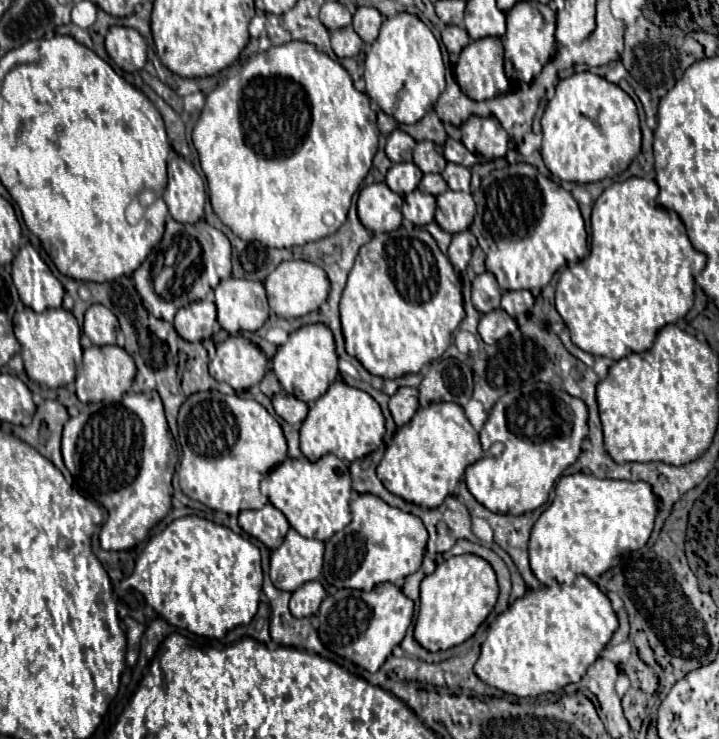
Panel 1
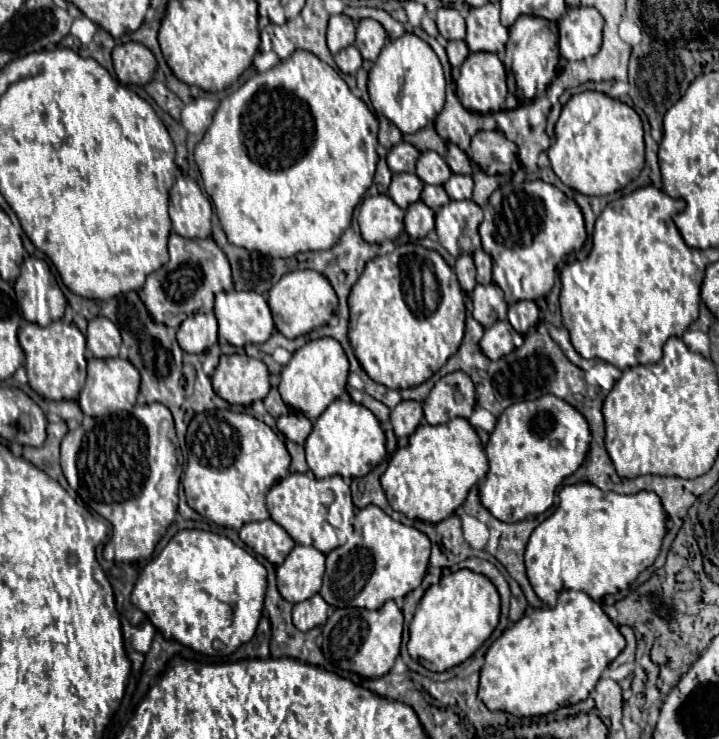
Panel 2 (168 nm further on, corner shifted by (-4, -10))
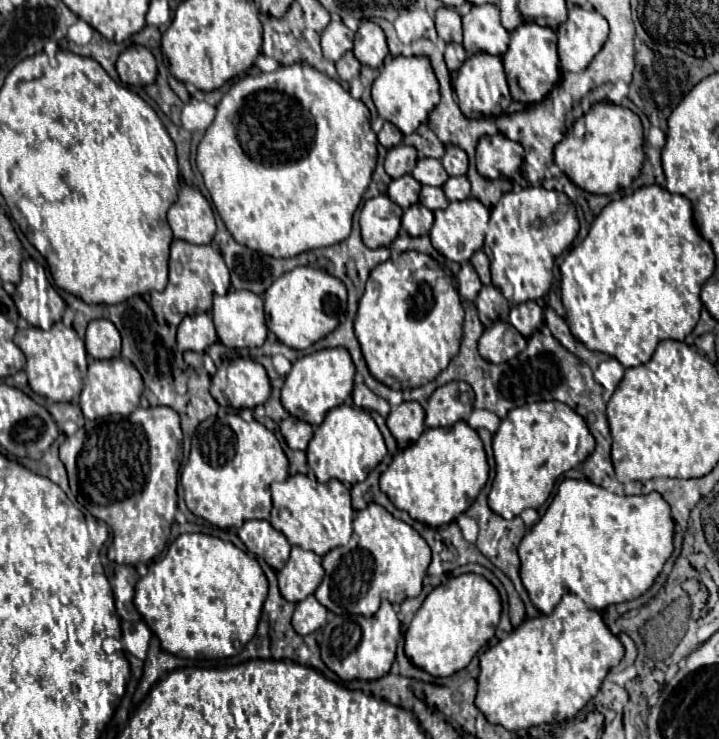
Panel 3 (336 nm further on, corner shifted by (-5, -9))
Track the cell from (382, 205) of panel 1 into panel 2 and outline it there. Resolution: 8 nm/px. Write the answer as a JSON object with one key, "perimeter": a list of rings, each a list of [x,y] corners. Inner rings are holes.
{"perimeter":[[[384,194],[368,196],[360,206],[358,224],[366,242],[382,244],[384,240],[396,240],[404,228],[404,210]]]}

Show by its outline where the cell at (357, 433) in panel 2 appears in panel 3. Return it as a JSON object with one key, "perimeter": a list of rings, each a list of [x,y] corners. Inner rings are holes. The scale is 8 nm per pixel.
{"perimeter":[[[349,405],[333,407],[323,423],[315,427],[315,435],[307,447],[307,463],[321,483],[327,483],[329,479],[339,479],[345,485],[361,483],[385,455],[387,447],[373,417],[367,411]]]}

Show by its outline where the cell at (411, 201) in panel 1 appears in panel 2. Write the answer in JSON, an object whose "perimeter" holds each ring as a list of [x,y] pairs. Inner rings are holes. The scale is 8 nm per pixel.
{"perimeter":[[[422,200],[414,202],[406,210],[404,228],[412,238],[424,238],[434,230],[434,212]]]}

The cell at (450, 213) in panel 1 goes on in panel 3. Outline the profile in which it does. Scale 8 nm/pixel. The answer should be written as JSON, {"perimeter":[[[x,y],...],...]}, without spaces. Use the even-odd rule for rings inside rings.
{"perimeter":[[[467,197],[463,201],[449,203],[447,209],[435,211],[435,223],[431,227],[431,243],[433,247],[451,261],[463,263],[469,261],[475,251],[483,247],[483,233],[489,221],[489,209],[475,197]]]}

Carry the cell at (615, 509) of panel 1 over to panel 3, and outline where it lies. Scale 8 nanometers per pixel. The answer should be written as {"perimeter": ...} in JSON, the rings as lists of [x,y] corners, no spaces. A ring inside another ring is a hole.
{"perimeter":[[[565,479],[545,515],[523,537],[519,545],[521,581],[541,613],[551,613],[563,595],[563,587],[579,595],[589,609],[603,611],[607,605],[623,603],[645,593],[655,577],[661,573],[663,563],[673,553],[673,519],[667,501],[659,493],[649,495],[617,495],[591,481]]]}

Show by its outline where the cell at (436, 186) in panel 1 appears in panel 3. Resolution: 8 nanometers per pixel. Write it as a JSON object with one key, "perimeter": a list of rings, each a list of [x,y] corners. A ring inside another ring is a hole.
{"perimeter":[[[423,185],[421,195],[419,195],[419,201],[421,201],[427,209],[431,209],[431,211],[445,209],[445,205],[449,205],[443,189],[441,189],[441,187],[431,187],[431,185]]]}

